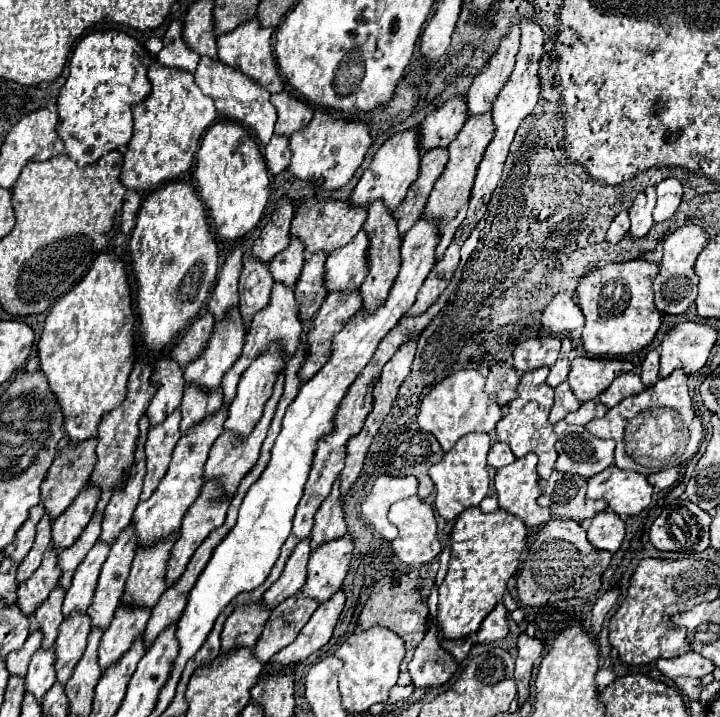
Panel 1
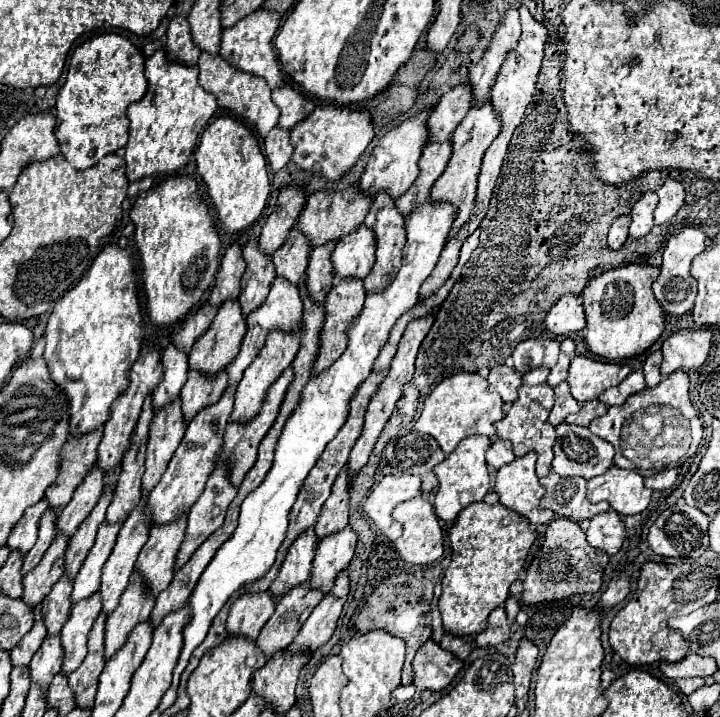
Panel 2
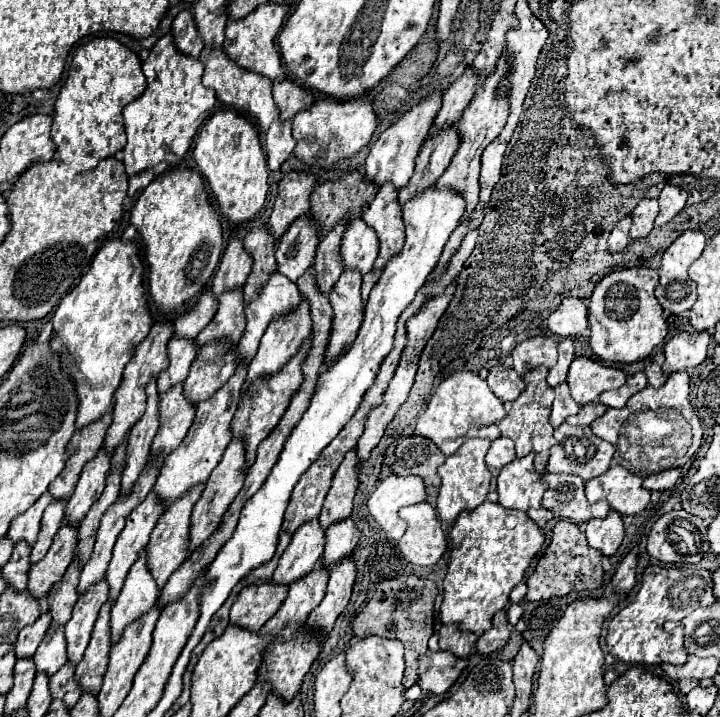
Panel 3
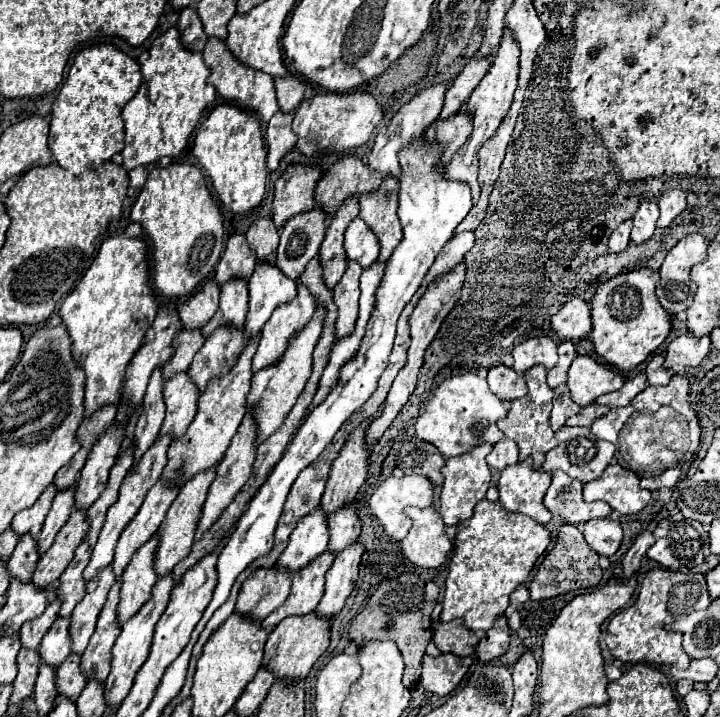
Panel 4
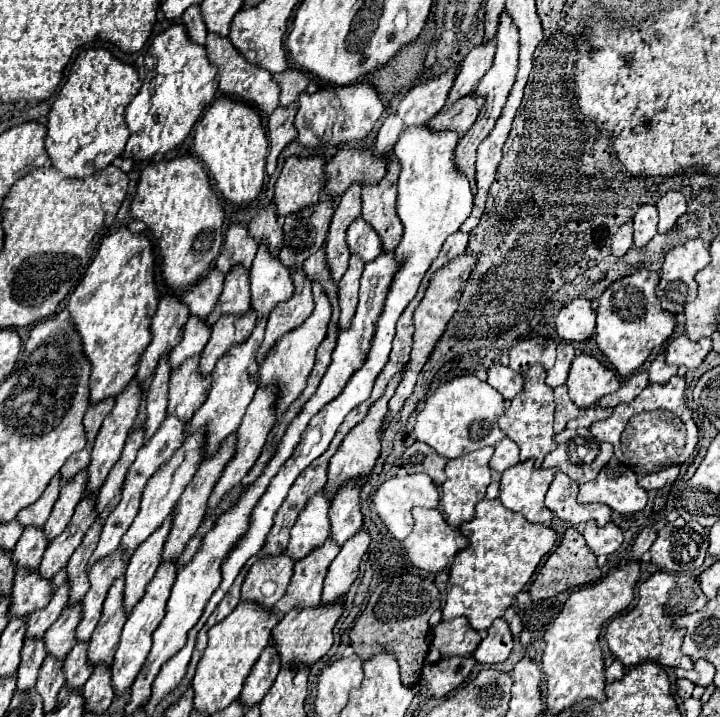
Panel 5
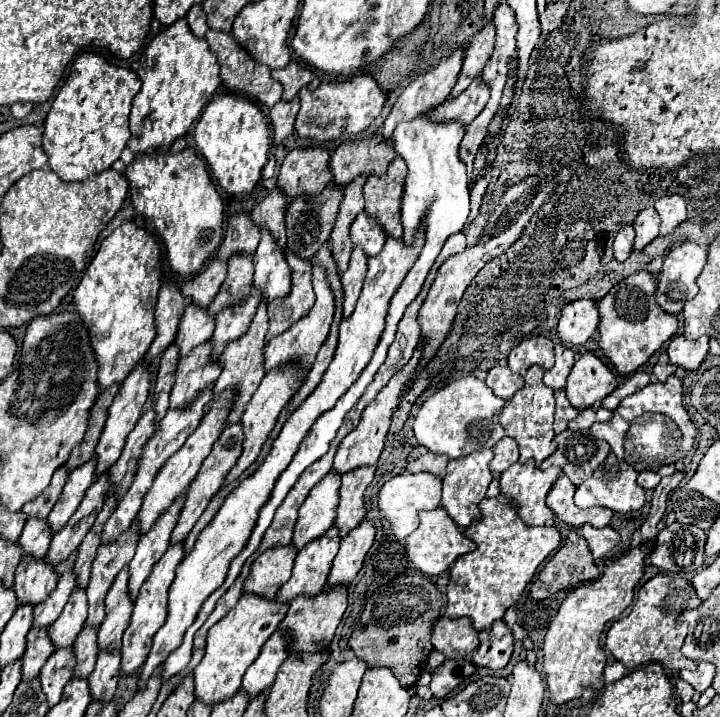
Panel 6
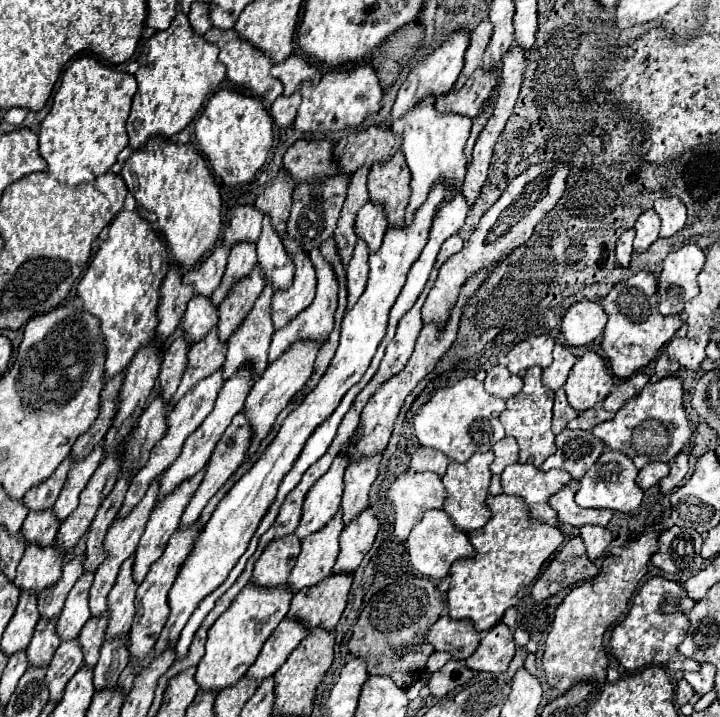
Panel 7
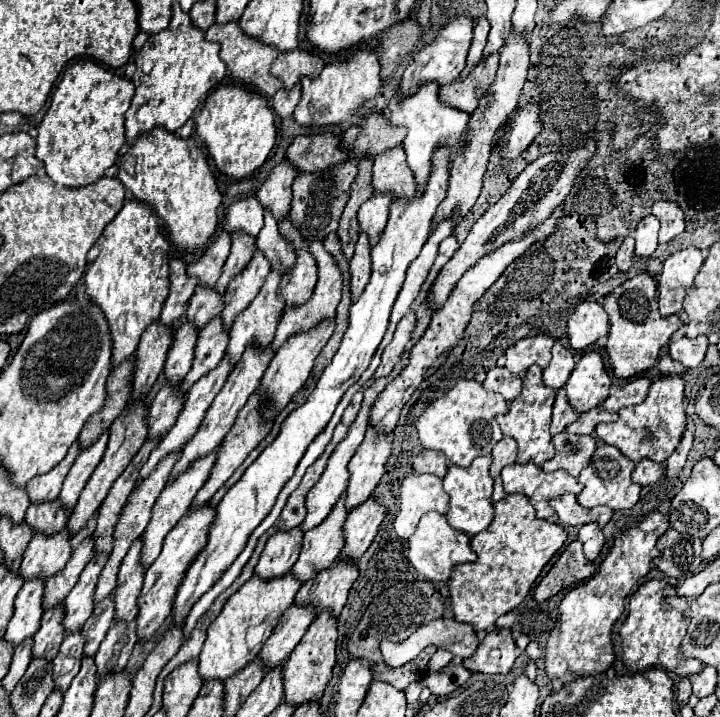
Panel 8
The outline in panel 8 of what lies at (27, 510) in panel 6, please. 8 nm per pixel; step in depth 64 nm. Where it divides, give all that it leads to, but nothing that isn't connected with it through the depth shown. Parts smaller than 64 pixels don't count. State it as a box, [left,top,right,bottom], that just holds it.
[26,442,80,502]

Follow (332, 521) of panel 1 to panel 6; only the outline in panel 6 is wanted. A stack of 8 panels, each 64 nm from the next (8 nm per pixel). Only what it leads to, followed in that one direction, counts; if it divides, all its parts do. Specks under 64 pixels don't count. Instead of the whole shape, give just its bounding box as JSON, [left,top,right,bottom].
[334,340,424,474]

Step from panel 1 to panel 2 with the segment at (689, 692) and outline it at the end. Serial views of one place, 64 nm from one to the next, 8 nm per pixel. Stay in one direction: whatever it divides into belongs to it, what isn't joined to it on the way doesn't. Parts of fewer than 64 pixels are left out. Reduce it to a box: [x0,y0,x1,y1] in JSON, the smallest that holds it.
[676,678,704,694]

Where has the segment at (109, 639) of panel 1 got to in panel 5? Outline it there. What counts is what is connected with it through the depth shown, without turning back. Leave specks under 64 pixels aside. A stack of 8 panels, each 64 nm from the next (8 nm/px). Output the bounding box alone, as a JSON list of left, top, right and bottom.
[124,514,172,612]

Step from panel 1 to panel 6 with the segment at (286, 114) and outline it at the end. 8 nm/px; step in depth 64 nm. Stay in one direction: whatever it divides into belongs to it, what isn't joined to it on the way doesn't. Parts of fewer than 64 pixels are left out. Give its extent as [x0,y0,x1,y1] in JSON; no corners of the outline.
[272,62,314,100]

